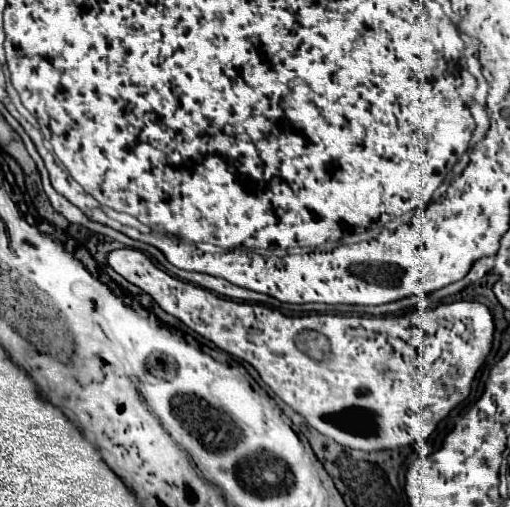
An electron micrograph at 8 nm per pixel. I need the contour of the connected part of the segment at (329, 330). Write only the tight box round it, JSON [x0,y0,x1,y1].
[108,247,494,453]

